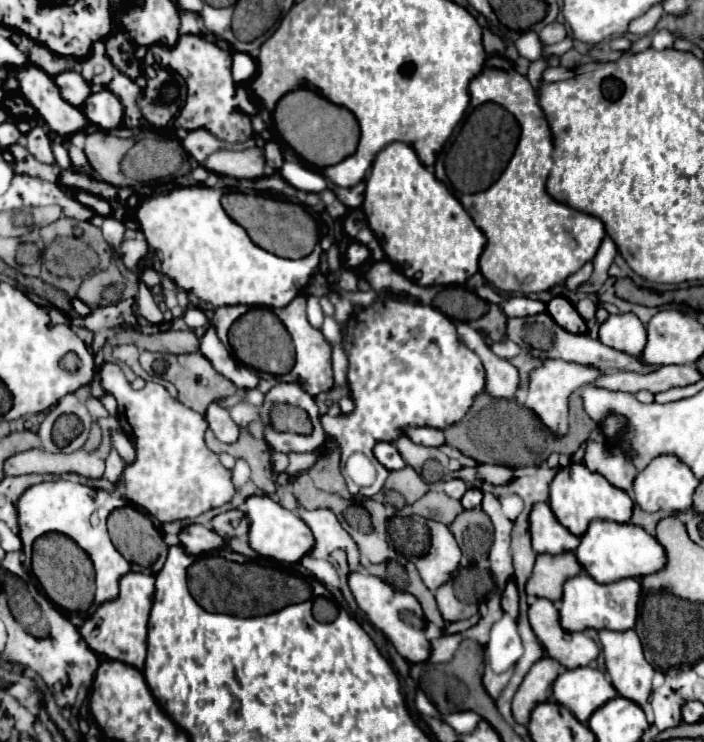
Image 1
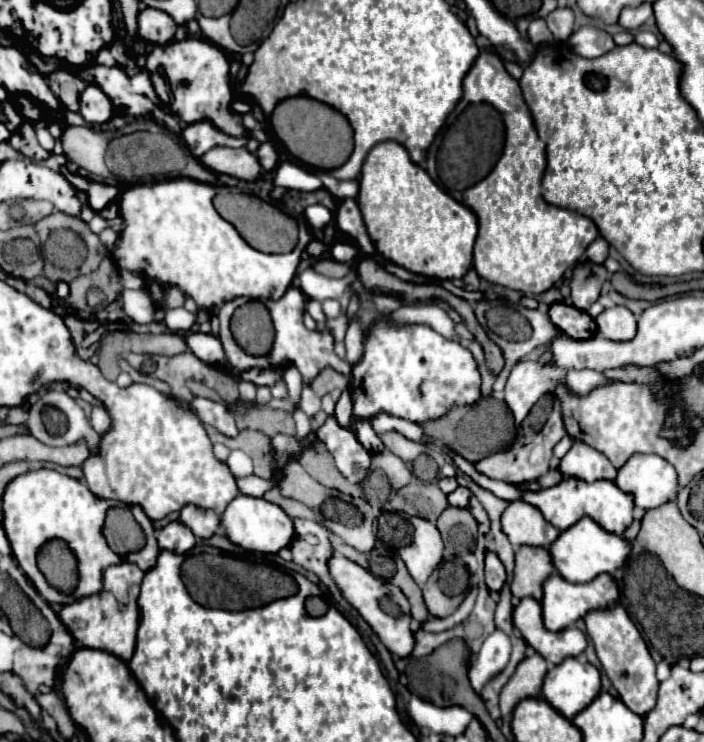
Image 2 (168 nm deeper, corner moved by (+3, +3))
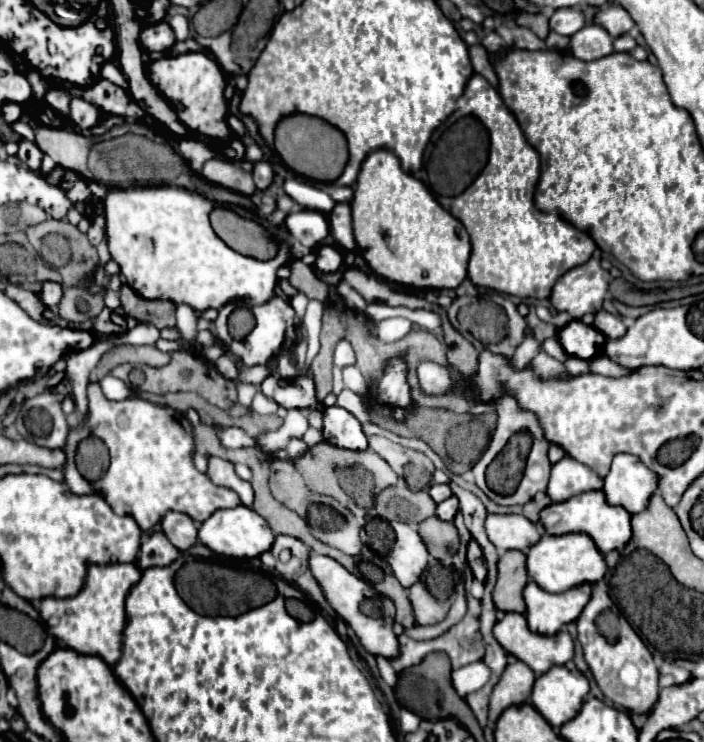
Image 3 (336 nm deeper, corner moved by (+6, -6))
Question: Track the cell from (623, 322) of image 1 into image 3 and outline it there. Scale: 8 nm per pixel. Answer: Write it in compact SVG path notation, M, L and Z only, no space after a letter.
M600 309L594 315L594 327L598 331L602 331L608 339L618 339L618 337L622 337L626 333L626 327L620 321L620 317L616 317L616 315L612 315L612 313L604 311L604 309Z

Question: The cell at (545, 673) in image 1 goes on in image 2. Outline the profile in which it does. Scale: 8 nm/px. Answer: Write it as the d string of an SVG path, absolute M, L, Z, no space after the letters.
M535 652L517 666L513 678L501 690L501 714L503 718L511 718L513 706L525 698L541 698L543 696L543 678L547 674L547 662Z

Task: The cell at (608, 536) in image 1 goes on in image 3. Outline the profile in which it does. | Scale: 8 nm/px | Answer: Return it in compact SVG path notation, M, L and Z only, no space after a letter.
M570 533L570 535L542 535L534 547L526 553L526 571L528 577L548 593L562 593L582 583L600 581L606 573L604 555L596 549L592 539L584 533Z

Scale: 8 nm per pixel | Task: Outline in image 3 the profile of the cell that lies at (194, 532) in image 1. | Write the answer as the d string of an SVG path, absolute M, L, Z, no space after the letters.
M160 531L152 533L148 537L148 541L142 543L142 545L140 545L140 553L138 553L138 559L136 559L136 565L142 571L148 569L148 567L170 565L180 555L180 551Z

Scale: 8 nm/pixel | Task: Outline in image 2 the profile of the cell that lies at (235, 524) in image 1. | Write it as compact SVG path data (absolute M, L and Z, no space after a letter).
M193 504L185 506L181 510L181 518L179 520L185 526L189 526L197 538L211 538L221 528L221 516L219 514L215 514L213 510L197 508Z

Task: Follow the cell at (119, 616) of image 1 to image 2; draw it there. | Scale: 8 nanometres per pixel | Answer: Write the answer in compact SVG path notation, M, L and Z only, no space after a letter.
M121 562L117 566L109 566L103 574L103 590L95 596L81 598L73 604L67 604L61 608L59 618L67 626L67 630L73 634L77 644L85 648L105 650L115 654L117 658L129 662L135 650L137 640L137 626L139 626L139 588L141 588L143 572L139 566Z

